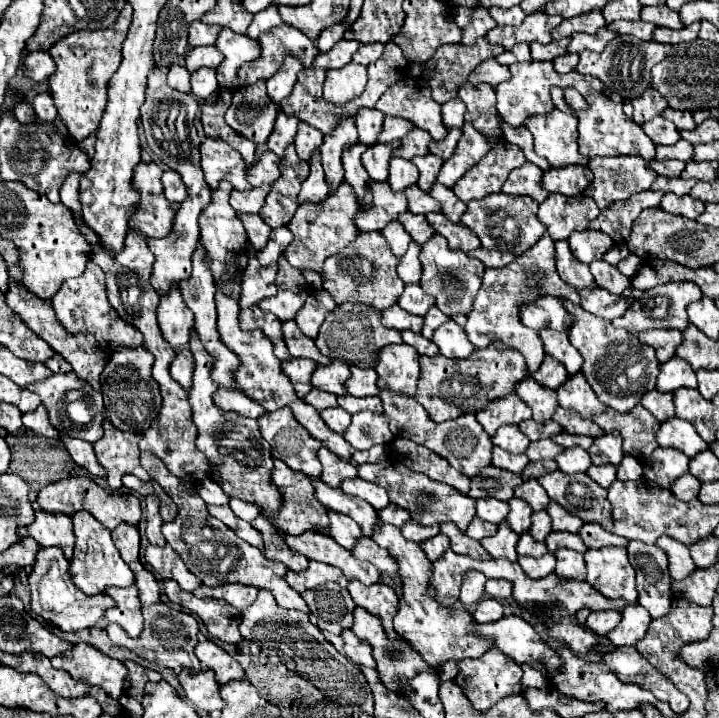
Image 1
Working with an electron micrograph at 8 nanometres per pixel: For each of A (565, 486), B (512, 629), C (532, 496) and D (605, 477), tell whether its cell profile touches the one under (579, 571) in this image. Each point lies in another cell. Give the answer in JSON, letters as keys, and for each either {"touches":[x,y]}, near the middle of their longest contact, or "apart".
{"A":"apart","B":"apart","C":"apart","D":"apart"}

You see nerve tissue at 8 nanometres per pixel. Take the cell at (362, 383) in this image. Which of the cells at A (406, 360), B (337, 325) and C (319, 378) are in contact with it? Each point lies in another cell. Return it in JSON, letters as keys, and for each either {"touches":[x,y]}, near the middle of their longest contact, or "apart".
{"A":{"touches":[377,379]},"B":{"touches":[362,367]},"C":{"touches":[348,380]}}

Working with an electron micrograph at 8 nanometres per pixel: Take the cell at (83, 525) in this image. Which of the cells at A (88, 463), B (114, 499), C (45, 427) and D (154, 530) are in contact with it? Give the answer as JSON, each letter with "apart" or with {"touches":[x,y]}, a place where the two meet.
{"A":"apart","B":{"touches":[94,517]},"C":"apart","D":"apart"}

